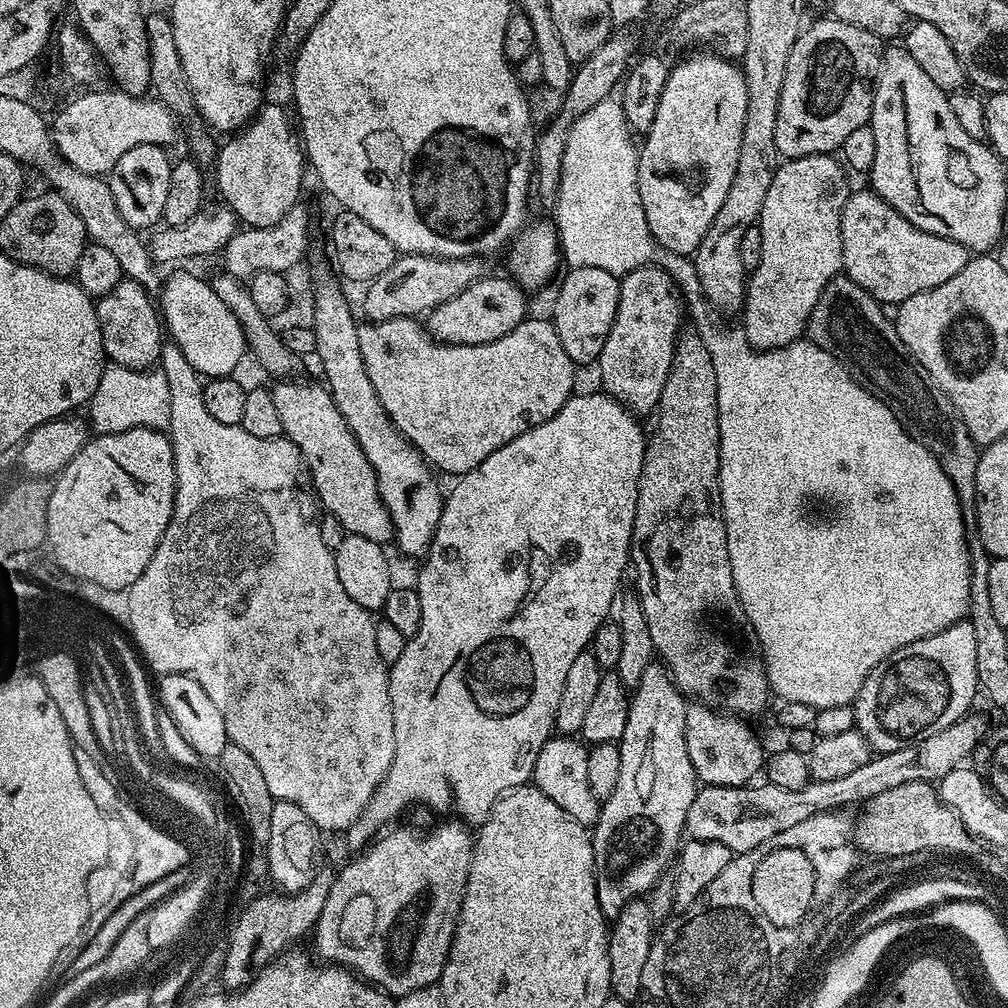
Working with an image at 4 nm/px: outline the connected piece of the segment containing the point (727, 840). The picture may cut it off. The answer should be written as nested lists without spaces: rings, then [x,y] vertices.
[[[969,714],[946,726],[946,730],[929,732],[902,750],[873,755],[865,764],[858,766],[858,770],[842,778],[812,780],[802,790],[782,790],[782,786],[767,782],[756,782],[743,788],[706,784],[696,789],[694,802],[690,802],[690,810],[686,810],[684,830],[694,840],[722,842],[722,846],[729,848],[733,854],[749,852],[762,846],[762,842],[770,842],[774,834],[782,834],[782,830],[790,830],[790,826],[798,826],[798,822],[806,822],[806,818],[814,814],[847,809],[847,804],[858,800],[867,802],[882,794],[882,790],[892,790],[906,782],[938,782],[950,774],[950,770],[961,767],[967,761],[964,759],[979,746],[983,736],[983,718]]]

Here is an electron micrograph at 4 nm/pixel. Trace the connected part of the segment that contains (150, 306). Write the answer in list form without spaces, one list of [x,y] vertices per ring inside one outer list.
[[[121,278],[110,294],[95,301],[96,317],[105,357],[127,368],[148,370],[159,361],[162,351],[162,320],[153,297],[138,282]]]

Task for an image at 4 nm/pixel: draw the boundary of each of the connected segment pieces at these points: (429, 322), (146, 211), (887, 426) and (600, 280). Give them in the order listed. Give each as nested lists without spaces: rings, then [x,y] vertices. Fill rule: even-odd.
[[[481,275],[462,294],[454,294],[450,302],[442,302],[434,311],[427,313],[426,327],[429,336],[442,344],[485,344],[494,342],[529,315],[525,289],[515,279],[504,276]],[[508,279],[508,280],[507,280]]]
[[[139,144],[134,146],[134,150],[126,150],[126,154],[122,154],[122,158],[114,162],[111,172],[107,173],[106,181],[118,214],[122,214],[122,222],[131,228],[152,230],[164,219],[173,165],[173,161],[168,160],[164,152],[167,151],[159,144]]]
[[[695,274],[688,276],[676,276],[674,283],[686,305],[686,312],[696,319],[694,331],[700,335],[706,350],[710,350],[710,358],[714,362],[714,378],[718,382],[718,430],[720,431],[720,505],[724,515],[724,525],[726,526],[726,546],[730,550],[730,570],[734,574],[734,586],[738,590],[738,598],[742,602],[742,610],[750,622],[750,626],[756,631],[756,640],[760,644],[760,655],[764,657],[764,669],[768,675],[768,686],[773,693],[780,695],[781,701],[806,702],[806,706],[814,706],[817,710],[826,706],[842,706],[843,704],[852,704],[855,701],[858,690],[862,690],[862,682],[894,650],[902,650],[902,646],[910,646],[910,642],[918,642],[927,636],[938,634],[950,626],[954,626],[958,621],[965,619],[968,615],[968,603],[970,602],[970,554],[968,553],[968,541],[970,539],[969,529],[964,527],[964,512],[960,508],[960,499],[942,466],[922,446],[918,440],[915,440],[903,426],[900,425],[900,419],[892,413],[888,405],[882,403],[877,396],[871,396],[858,381],[852,379],[845,370],[844,365],[837,362],[833,356],[826,350],[822,350],[817,344],[812,343],[807,338],[795,340],[793,344],[787,344],[781,348],[772,348],[768,352],[762,352],[752,347],[752,343],[746,338],[743,327],[720,328],[718,313],[711,304],[704,298],[704,291],[698,282]]]
[[[594,266],[574,268],[565,273],[564,281],[556,292],[556,305],[552,308],[550,319],[573,364],[595,365],[618,310],[620,280],[614,274],[606,274],[606,270],[594,270]]]

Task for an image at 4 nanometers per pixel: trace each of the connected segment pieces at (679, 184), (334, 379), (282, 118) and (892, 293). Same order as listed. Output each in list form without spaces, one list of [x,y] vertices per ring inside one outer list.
[[[692,50],[685,60],[671,65],[666,78],[666,90],[658,98],[658,114],[654,114],[654,126],[643,137],[644,145],[638,148],[637,190],[650,234],[657,245],[668,252],[691,257],[706,238],[714,214],[718,214],[730,182],[734,182],[734,170],[738,166],[738,146],[742,144],[742,126],[746,122],[746,82],[744,73],[731,60],[717,56],[711,50]]]
[[[332,276],[322,277],[312,292],[310,325],[317,338],[314,356],[320,359],[320,368],[324,371],[322,380],[334,398],[334,406],[338,406],[342,418],[346,418],[346,426],[350,426],[358,446],[362,446],[362,454],[366,454],[366,462],[370,462],[374,470],[378,494],[392,523],[395,547],[400,547],[408,556],[420,558],[427,553],[438,526],[438,518],[444,509],[445,493],[442,488],[440,492],[437,473],[432,465],[396,429],[382,402],[378,402],[378,394],[374,394],[374,386],[366,374],[362,350],[358,346],[358,320],[352,317],[348,300],[343,290],[336,285],[337,277]]]
[[[265,103],[252,118],[252,123],[244,125],[239,132],[229,135],[228,140],[219,145],[214,161],[216,168],[216,188],[220,191],[223,203],[236,215],[241,225],[249,228],[265,228],[274,226],[274,222],[282,222],[292,208],[297,207],[300,196],[300,183],[306,172],[306,153],[294,131],[294,124],[276,104]]]
[[[871,190],[853,191],[848,197],[842,214],[842,258],[843,271],[848,279],[853,280],[862,290],[866,290],[876,300],[884,303],[901,304],[906,298],[914,298],[914,294],[922,294],[926,290],[934,290],[934,286],[942,286],[942,282],[954,278],[962,266],[970,259],[968,249],[950,238],[942,238],[930,234],[926,230],[918,230],[906,218],[902,218],[884,199]]]

